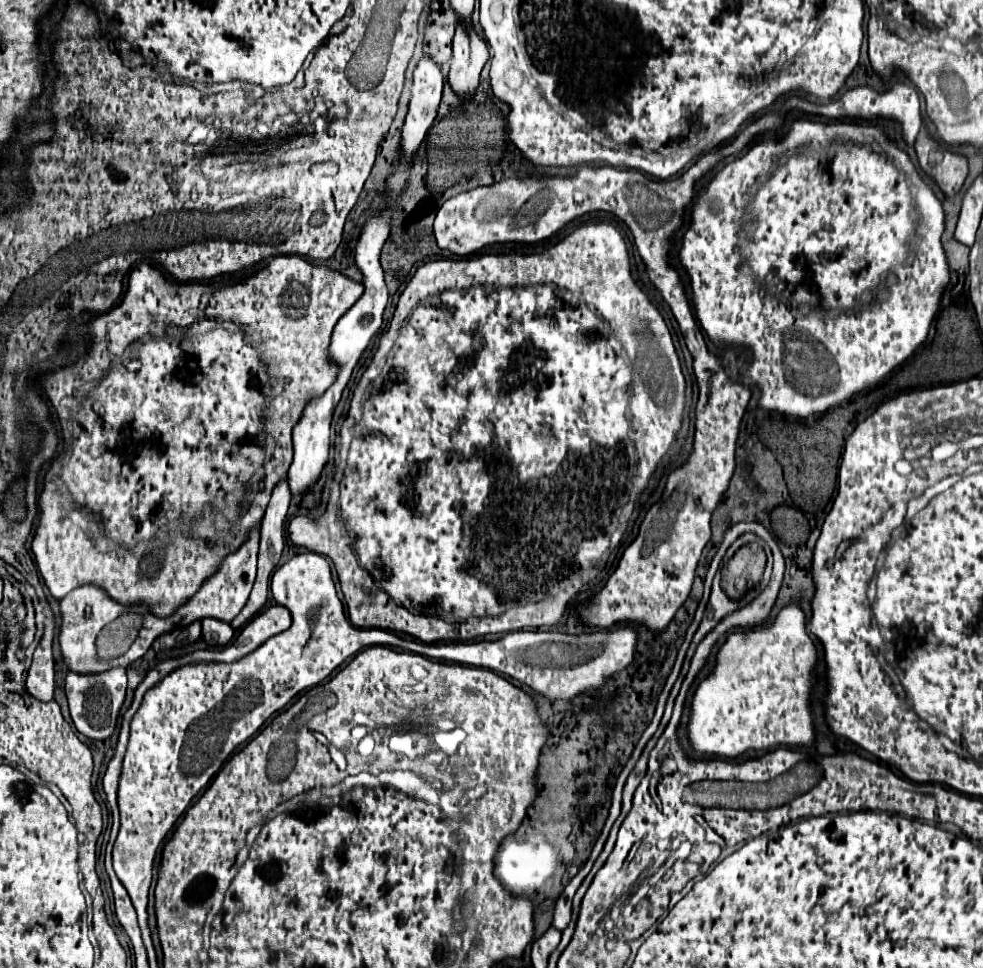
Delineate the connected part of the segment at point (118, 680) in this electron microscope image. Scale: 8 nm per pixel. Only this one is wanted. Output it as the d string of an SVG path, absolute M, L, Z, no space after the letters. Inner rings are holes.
M124 667L110 669L110 671L100 673L100 675L68 673L68 677L66 677L66 697L68 697L72 721L74 721L76 729L82 735L86 735L88 739L102 741L114 733L118 713L120 713L120 707L124 703L124 695L126 695L126 669ZM94 689L102 689L102 693L100 695L88 695ZM90 699L98 699L98 701L92 703Z

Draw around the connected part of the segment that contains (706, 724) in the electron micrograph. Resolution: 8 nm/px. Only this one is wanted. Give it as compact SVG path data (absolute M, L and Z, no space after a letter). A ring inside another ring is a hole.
M796 603L786 605L776 621L768 627L756 627L732 633L722 645L716 667L696 689L692 701L692 717L688 723L688 737L698 757L734 759L750 749L770 751L778 745L812 745L814 725L810 713L812 669L816 663L816 647L806 633L806 617Z

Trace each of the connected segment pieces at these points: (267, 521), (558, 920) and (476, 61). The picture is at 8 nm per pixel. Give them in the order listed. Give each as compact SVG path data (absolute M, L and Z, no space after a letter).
M282 481L276 485L274 493L272 493L272 499L268 503L268 509L266 509L266 515L262 519L262 527L260 527L260 553L258 553L258 577L256 577L256 583L254 583L254 589L250 593L250 599L248 603L244 605L244 609L240 611L240 615L230 623L232 629L240 629L242 625L246 625L268 601L268 587L270 587L270 577L280 561L282 551L284 549L284 541L286 541L286 513L290 506L290 489L288 489L288 483Z
M590 857L590 859L586 861L586 865L582 867L582 871L578 873L578 877L576 877L572 883L568 883L568 887L564 889L564 893L558 897L556 909L554 909L554 923L552 923L554 929L564 931L564 929L568 927L568 923L570 923L570 919L572 919L572 895L574 895L574 891L580 887L580 883L582 883L584 877L588 875L588 871L592 869L590 863L594 863L594 861L596 861L596 857Z
M462 23L456 27L454 35L454 53L448 71L448 83L452 91L460 97L470 101L476 95L480 85L480 71L488 61L488 47L478 37L476 29L466 29Z

